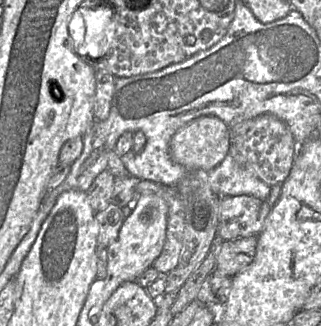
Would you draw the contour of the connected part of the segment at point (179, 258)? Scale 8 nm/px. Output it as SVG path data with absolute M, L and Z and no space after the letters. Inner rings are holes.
M189 172L179 180L175 186L166 186L154 181L139 179L136 190L136 199L140 195L156 194L163 198L168 204L169 212L165 243L160 255L152 264L152 267L159 273L166 275L166 293L179 291L190 275L206 258L213 242L217 238L219 241L228 241L254 235L257 236L262 230L265 220L272 208L267 200L261 200L249 195L229 196L220 199L220 196L215 194L206 184L194 176L192 172Z

